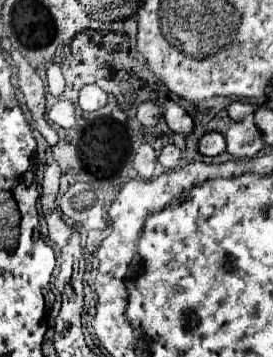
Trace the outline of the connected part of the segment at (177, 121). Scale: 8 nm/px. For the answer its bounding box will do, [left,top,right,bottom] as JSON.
[164,101,194,135]

